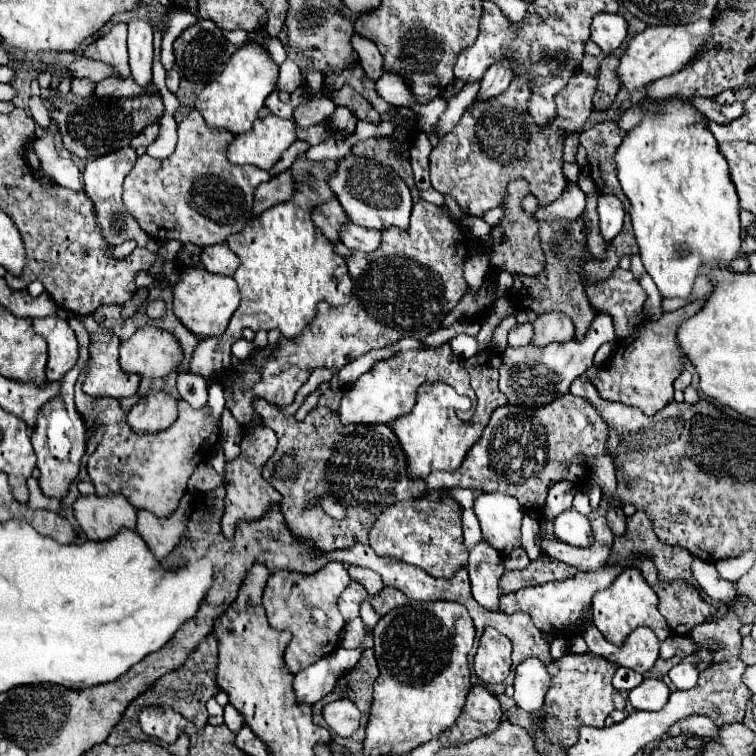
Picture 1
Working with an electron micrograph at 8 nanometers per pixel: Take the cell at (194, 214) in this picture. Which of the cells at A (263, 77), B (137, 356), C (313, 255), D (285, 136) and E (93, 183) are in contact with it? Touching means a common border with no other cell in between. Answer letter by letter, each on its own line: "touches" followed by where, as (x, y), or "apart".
A: touches (208, 125)
B: apart
C: touches (241, 230)
D: touches (244, 163)
E: touches (126, 209)

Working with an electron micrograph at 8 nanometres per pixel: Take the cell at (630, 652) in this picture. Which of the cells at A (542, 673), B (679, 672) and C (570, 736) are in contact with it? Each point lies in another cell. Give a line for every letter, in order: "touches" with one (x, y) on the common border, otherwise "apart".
A: apart
B: apart
C: touches (613, 661)

